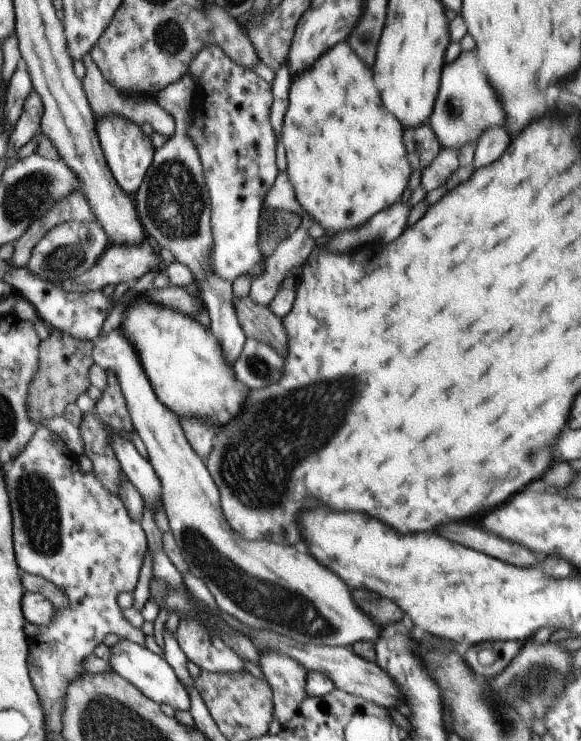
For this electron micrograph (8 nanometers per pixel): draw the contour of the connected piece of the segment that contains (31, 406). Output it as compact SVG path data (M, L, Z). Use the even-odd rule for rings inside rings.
M56 329L40 342L39 367L27 394L27 410L34 421L41 417L41 424L46 424L45 417L62 415L70 403L74 403L82 392L86 392L91 385L89 368L94 363L93 345L94 341L77 339Z

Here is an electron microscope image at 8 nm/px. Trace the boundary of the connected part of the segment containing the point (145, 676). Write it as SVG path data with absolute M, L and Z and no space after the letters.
M120 639L111 648L111 655L108 661L95 654L90 654L82 660L82 667L88 673L104 673L112 670L116 671L122 678L125 678L130 684L133 684L142 694L155 700L159 705L168 705L175 709L189 710L191 702L189 694L176 676L172 667L166 662L166 659L152 653L146 646L130 642L130 640Z

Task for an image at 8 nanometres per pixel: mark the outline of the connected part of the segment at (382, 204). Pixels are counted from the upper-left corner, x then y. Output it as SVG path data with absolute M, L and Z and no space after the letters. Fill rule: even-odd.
M346 42L322 53L314 64L291 79L281 137L286 151L287 173L298 204L305 208L308 221L312 216L329 234L362 226L378 212L400 201L411 178L402 124L384 108L372 80L372 70Z

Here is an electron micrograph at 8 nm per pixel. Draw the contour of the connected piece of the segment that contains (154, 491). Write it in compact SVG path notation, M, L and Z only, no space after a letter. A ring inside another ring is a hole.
M111 432L109 443L115 450L122 470L136 490L140 493L146 506L153 513L163 507L163 488L150 461L144 459L134 445Z

